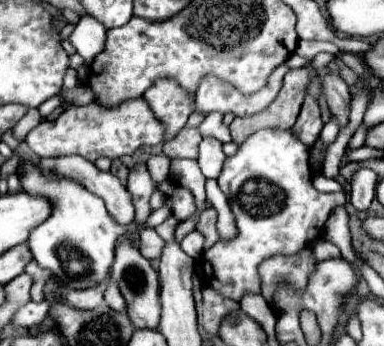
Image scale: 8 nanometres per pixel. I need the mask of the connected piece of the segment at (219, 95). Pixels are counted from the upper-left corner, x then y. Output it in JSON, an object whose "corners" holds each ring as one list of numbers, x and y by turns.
{"corners":[[282,64,278,70,272,72,266,88,262,92,256,92,254,96,242,96,240,92,234,92,228,84,222,84,220,80,214,80,212,76,204,78,198,92,196,92,196,110,198,112,222,112,222,114,236,114,236,116,252,116,270,104,280,88,282,88,282,78,288,72,286,64]]}

